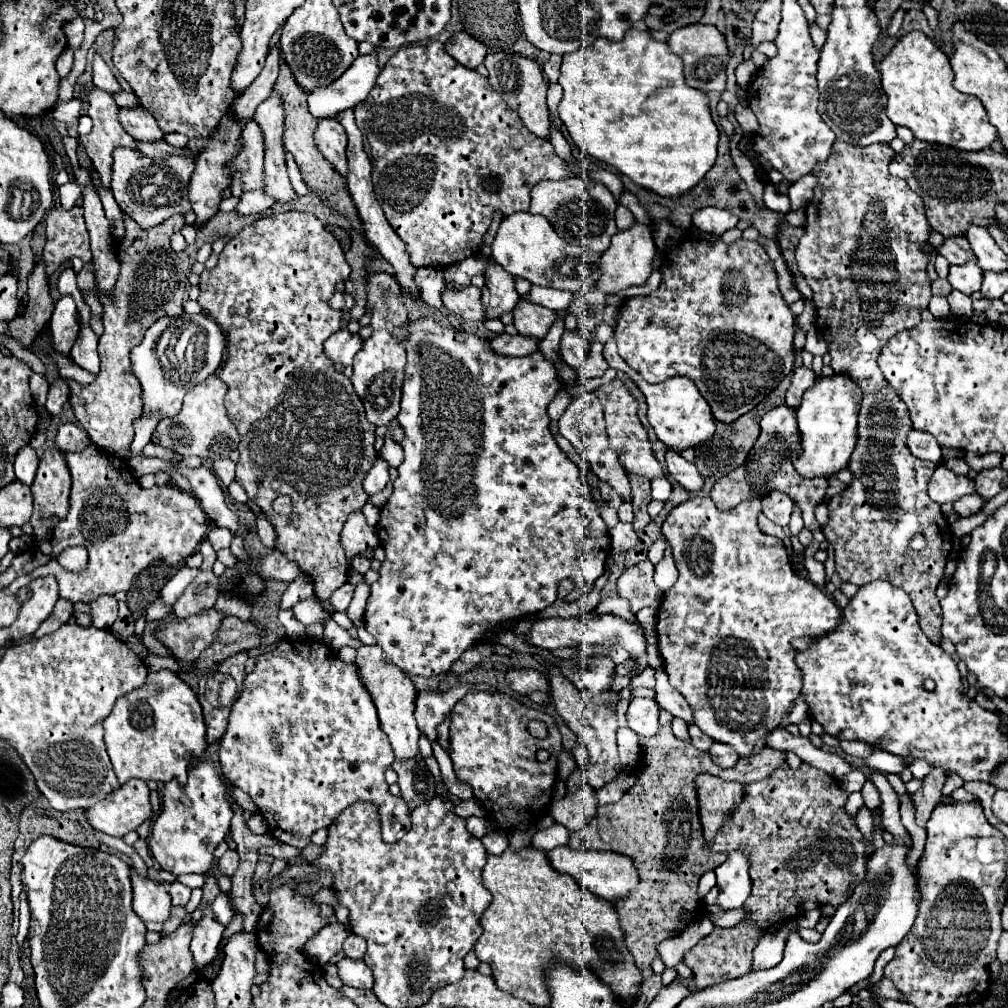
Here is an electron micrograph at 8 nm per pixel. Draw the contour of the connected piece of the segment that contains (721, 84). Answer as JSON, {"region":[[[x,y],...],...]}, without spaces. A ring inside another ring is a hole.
{"region":[[[696,23],[696,25],[676,29],[668,39],[668,47],[672,49],[672,53],[682,57],[686,83],[690,87],[696,87],[696,89],[700,89],[704,93],[724,91],[726,89],[726,65],[728,65],[730,55],[728,55],[726,39],[716,27]]]}

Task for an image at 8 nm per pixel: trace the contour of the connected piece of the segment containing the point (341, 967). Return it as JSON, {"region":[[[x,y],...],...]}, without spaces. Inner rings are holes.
{"region":[[[346,957],[338,963],[338,971],[340,971],[344,985],[358,987],[358,989],[372,989],[372,985],[374,985],[372,973],[362,959],[348,959]]]}

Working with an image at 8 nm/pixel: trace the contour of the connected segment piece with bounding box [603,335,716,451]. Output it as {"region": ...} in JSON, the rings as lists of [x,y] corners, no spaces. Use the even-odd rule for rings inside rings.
{"region":[[[615,335],[604,345],[603,356],[610,367],[626,373],[637,384],[638,389],[644,393],[646,403],[648,403],[648,421],[654,427],[656,437],[674,451],[698,447],[700,443],[710,439],[716,429],[716,421],[710,413],[708,403],[698,393],[696,385],[688,377],[672,377],[672,379],[666,379],[664,383],[658,384],[647,383],[619,356],[614,337]]]}

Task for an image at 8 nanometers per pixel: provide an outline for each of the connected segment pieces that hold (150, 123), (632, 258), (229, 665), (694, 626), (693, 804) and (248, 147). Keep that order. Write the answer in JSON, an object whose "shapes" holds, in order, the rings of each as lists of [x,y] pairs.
{"shapes":[[[[122,107],[120,109],[120,125],[126,133],[130,133],[138,141],[160,141],[164,133],[160,131],[154,117],[144,107]]],[[[634,223],[630,229],[618,231],[612,237],[612,245],[608,247],[608,251],[602,253],[602,277],[596,287],[604,293],[616,295],[622,289],[628,289],[634,285],[644,285],[646,277],[652,271],[650,263],[652,263],[654,255],[656,255],[656,245],[652,241],[652,227]]],[[[238,653],[238,655],[234,655],[234,657],[226,659],[226,661],[222,661],[222,663],[216,667],[216,671],[222,671],[222,673],[230,675],[230,677],[236,681],[238,693],[240,693],[242,681],[244,681],[244,663],[246,663],[246,659],[248,659],[246,653]]],[[[694,497],[694,499],[684,501],[682,505],[674,507],[662,523],[662,533],[672,547],[672,555],[674,555],[674,561],[676,561],[680,575],[678,575],[678,581],[674,583],[674,587],[670,587],[664,593],[664,601],[658,609],[656,639],[658,639],[660,655],[664,659],[670,685],[676,687],[684,695],[684,699],[690,703],[690,707],[694,711],[694,723],[702,729],[702,733],[706,733],[714,741],[722,741],[726,745],[732,745],[740,757],[750,757],[752,753],[758,753],[764,749],[764,745],[762,745],[764,735],[782,723],[784,713],[788,713],[790,705],[800,695],[802,679],[800,679],[800,669],[794,663],[796,649],[790,645],[790,641],[794,637],[810,637],[810,635],[820,637],[820,635],[836,629],[836,625],[840,623],[840,609],[836,607],[836,603],[828,595],[824,595],[822,589],[818,589],[814,583],[810,583],[808,579],[802,579],[794,573],[794,567],[790,563],[790,557],[786,553],[782,539],[770,537],[758,529],[758,523],[756,523],[758,513],[760,513],[760,499],[742,501],[740,505],[736,505],[730,511],[718,511],[710,497]]],[[[660,711],[660,731],[658,735],[646,739],[640,737],[642,747],[642,767],[638,767],[638,781],[618,803],[598,807],[598,817],[582,829],[570,833],[572,849],[604,849],[626,855],[634,861],[642,881],[654,881],[648,893],[630,893],[626,899],[614,901],[616,913],[620,917],[626,945],[636,959],[642,979],[652,975],[650,963],[658,957],[656,945],[670,939],[672,933],[682,931],[700,909],[696,897],[698,881],[706,871],[716,869],[728,859],[728,853],[712,853],[702,849],[702,825],[698,819],[698,801],[694,789],[694,777],[700,773],[721,773],[721,779],[736,781],[742,785],[768,777],[780,763],[786,763],[786,755],[776,749],[766,749],[760,757],[750,757],[748,761],[736,763],[732,769],[722,769],[712,763],[710,755],[698,751],[694,745],[684,743],[672,733],[672,715]]],[[[248,121],[242,131],[242,147],[232,169],[230,191],[240,197],[246,191],[264,187],[264,139],[256,121]]]]}

